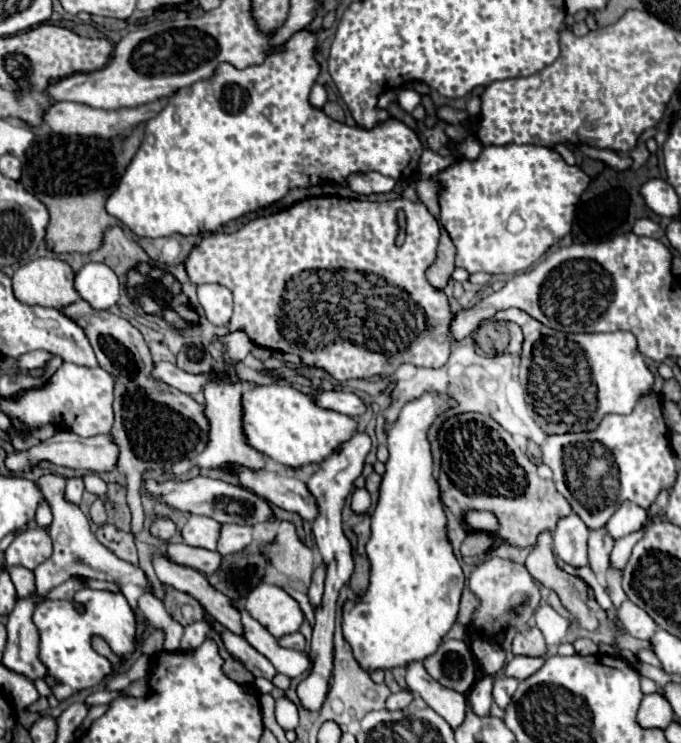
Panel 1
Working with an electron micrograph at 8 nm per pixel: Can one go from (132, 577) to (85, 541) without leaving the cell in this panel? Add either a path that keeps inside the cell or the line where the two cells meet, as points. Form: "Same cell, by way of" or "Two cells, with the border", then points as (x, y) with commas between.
Same cell, by way of (109, 563)

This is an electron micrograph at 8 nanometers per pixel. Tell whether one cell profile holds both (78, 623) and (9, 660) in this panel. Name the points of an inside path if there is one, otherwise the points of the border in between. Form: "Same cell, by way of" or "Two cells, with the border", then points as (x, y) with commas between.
Two cells, with the border (44, 599), (33, 613), (33, 621), (38, 629), (40, 639), (38, 658), (46, 667), (44, 679)

